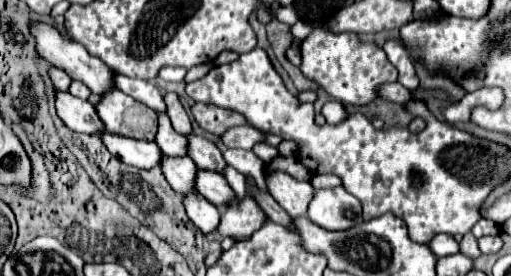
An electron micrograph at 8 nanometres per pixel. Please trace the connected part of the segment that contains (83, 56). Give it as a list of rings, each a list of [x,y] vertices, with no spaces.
[[[33,24],[31,32],[33,32],[35,40],[37,40],[37,52],[39,52],[39,56],[45,58],[47,62],[51,62],[55,68],[65,70],[73,80],[83,82],[93,94],[103,96],[103,92],[109,92],[111,88],[115,88],[115,84],[113,84],[115,72],[105,62],[101,62],[99,58],[91,56],[81,44],[77,44],[77,42],[69,40],[67,36],[63,36],[57,28],[53,28],[49,24]]]

